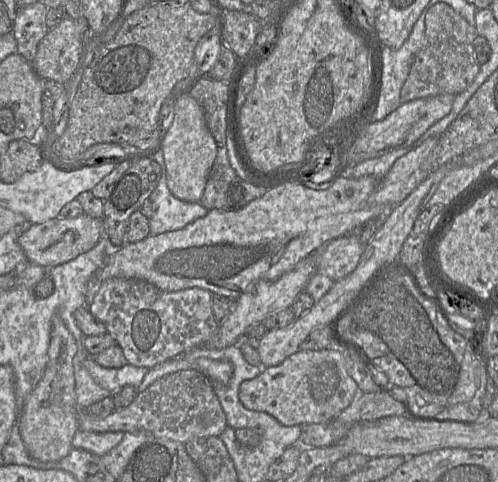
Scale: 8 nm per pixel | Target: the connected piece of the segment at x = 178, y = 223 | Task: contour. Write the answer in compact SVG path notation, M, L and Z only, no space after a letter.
M161 169L161 177L155 190L149 196L153 206L152 217L149 219L150 235L184 228L208 213L199 202L186 202L176 198L167 185L167 175Z

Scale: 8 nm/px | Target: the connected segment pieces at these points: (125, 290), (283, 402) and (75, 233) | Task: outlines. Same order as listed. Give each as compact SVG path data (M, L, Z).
M113 277L102 282L87 308L106 325L107 332L122 348L129 364L151 369L191 349L203 346L217 333L220 323L212 311L212 294L206 289L196 287L166 291L145 280Z
M342 348L299 350L280 364L264 367L255 378L239 387L239 400L249 410L265 412L286 426L326 423L334 420L360 394L350 376Z
M82 214L75 218L57 217L43 223L27 224L20 232L18 242L28 262L51 268L88 252L97 245L103 236L103 220Z

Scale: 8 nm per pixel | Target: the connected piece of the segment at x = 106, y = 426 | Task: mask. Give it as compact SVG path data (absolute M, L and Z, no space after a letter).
M185 369L161 377L147 389L138 392L133 402L115 409L106 417L78 411L78 429L89 432L144 431L154 438L185 443L196 437L219 437L227 428L226 415L210 380L197 370Z

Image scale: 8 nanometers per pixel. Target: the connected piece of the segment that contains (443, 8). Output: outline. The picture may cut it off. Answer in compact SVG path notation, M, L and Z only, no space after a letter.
M438 2L430 7L425 16L424 45L415 54L401 88L401 103L441 94L457 95L465 91L481 66L476 61L473 46L478 35L476 27L471 26L447 3Z

